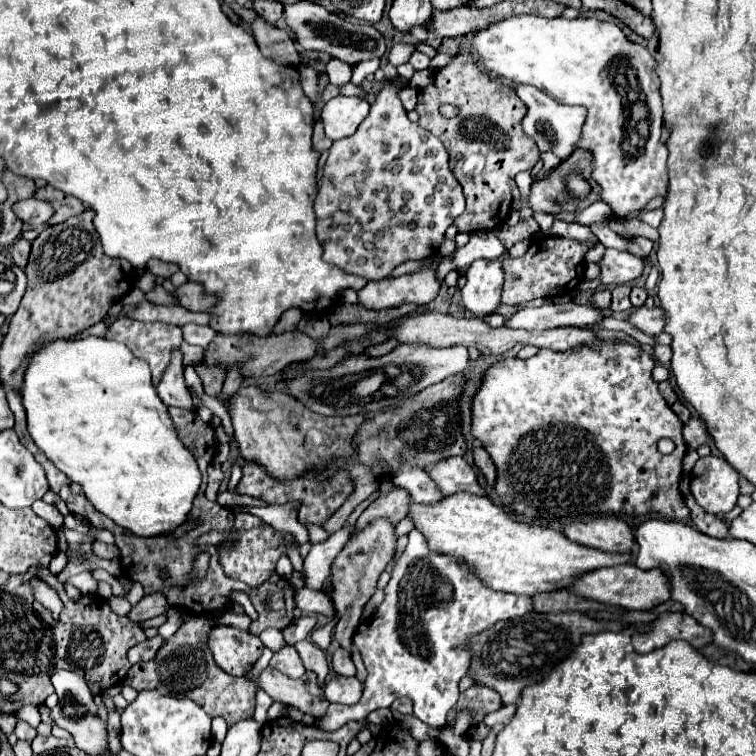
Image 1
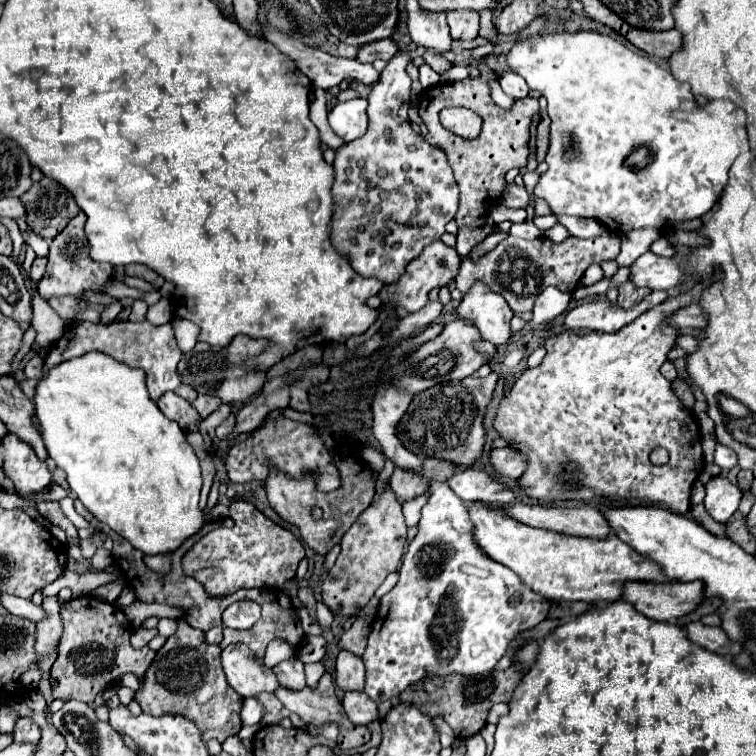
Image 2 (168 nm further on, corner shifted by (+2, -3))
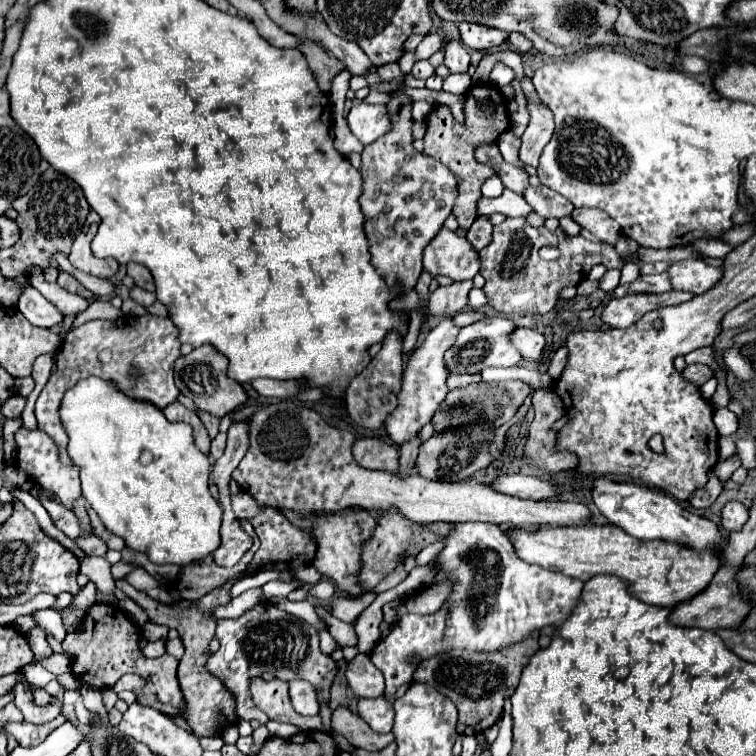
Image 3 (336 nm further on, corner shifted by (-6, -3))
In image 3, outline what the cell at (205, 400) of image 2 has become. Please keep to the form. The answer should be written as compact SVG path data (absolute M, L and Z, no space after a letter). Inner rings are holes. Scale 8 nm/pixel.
M199 414L199 418L201 418L201 422L205 424L205 428L207 428L207 432L209 432L209 438L213 440L215 436L217 436L217 426L219 426L219 418L215 418L215 416L211 416L211 414Z

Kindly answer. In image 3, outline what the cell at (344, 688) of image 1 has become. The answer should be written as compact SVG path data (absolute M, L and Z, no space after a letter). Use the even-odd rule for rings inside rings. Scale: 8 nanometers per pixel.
M359 698L359 716L379 734L387 734L393 728L395 710L387 698Z

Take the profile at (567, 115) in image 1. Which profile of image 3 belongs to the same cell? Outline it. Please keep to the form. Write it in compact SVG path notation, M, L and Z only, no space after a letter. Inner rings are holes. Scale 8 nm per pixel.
M497 62L495 68L493 68L493 72L490 73L489 82L501 88L501 86L507 86L513 78L515 78L515 72L509 66Z

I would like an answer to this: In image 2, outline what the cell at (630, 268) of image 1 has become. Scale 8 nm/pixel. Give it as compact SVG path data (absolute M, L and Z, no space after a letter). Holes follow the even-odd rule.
M645 252L643 256L639 256L629 266L629 270L629 280L635 286L647 286L651 290L675 288L685 280L685 272L677 266L675 260L655 256L653 252Z

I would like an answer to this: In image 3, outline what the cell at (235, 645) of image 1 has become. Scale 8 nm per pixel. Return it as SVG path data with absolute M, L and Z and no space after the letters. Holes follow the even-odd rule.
M255 678L251 682L251 694L253 702L259 710L263 710L269 720L299 726L301 731L322 730L322 720L320 715L303 717L295 714L291 700L289 700L289 684L287 682L265 682L261 678Z

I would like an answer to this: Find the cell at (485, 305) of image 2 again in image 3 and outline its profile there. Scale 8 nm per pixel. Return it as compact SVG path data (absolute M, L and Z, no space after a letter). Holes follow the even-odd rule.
M519 328L511 334L511 340L523 354L525 362L537 362L545 350L545 338L535 328Z

